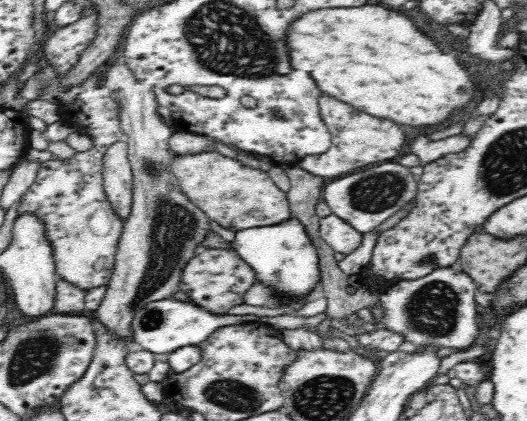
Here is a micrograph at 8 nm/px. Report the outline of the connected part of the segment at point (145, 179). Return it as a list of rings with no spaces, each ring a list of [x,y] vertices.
[[[107,64],[106,67],[109,70],[104,74],[104,84],[113,89],[113,96],[120,102],[120,125],[128,143],[133,193],[108,290],[102,305],[95,311],[100,323],[131,342],[129,324],[135,312],[150,302],[171,299],[180,290],[182,270],[196,255],[199,250],[196,246],[204,240],[210,226],[204,212],[181,191],[171,172],[176,155],[169,147],[169,138],[176,127],[173,121],[166,121],[156,111],[158,103],[152,86],[146,82],[136,83],[126,64]]]

